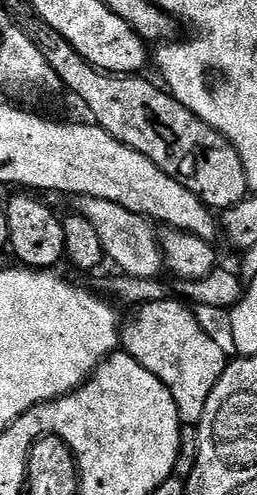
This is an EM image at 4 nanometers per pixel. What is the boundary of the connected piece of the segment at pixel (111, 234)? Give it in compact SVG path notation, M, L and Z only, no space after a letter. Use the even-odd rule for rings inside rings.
M80 197L77 198L76 205L80 216L88 219L88 223L92 223L96 229L96 235L100 235L100 243L104 243L107 258L111 262L114 260L121 272L151 279L157 278L158 272L163 272L162 243L155 226L147 218L120 207L120 203L108 203L108 199Z

